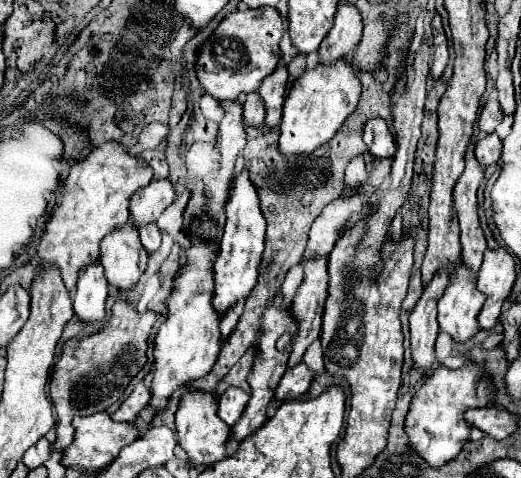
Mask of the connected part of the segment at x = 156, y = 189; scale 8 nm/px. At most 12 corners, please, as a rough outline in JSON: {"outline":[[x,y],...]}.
{"outline":[[152,180],[130,198],[136,228],[152,224],[174,202],[168,180]]}

